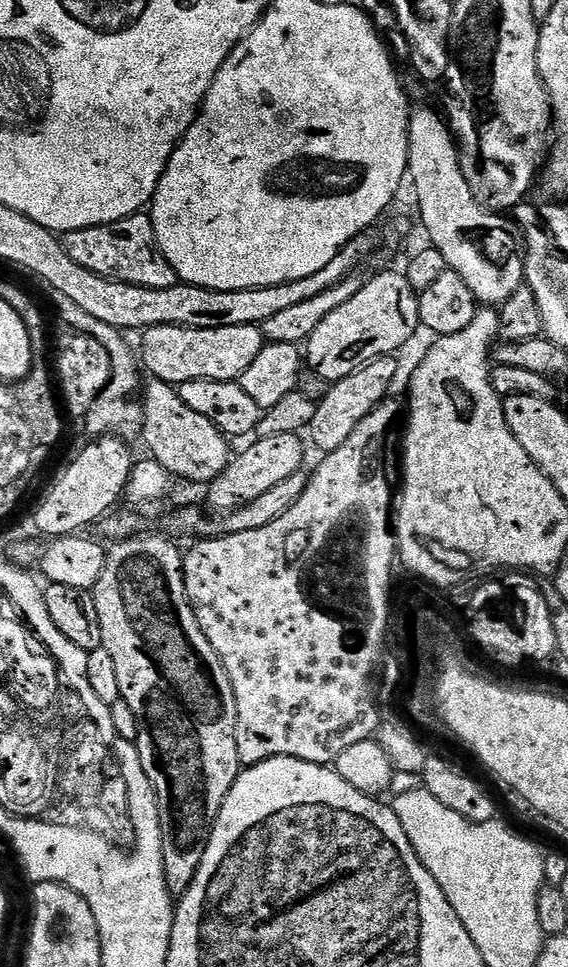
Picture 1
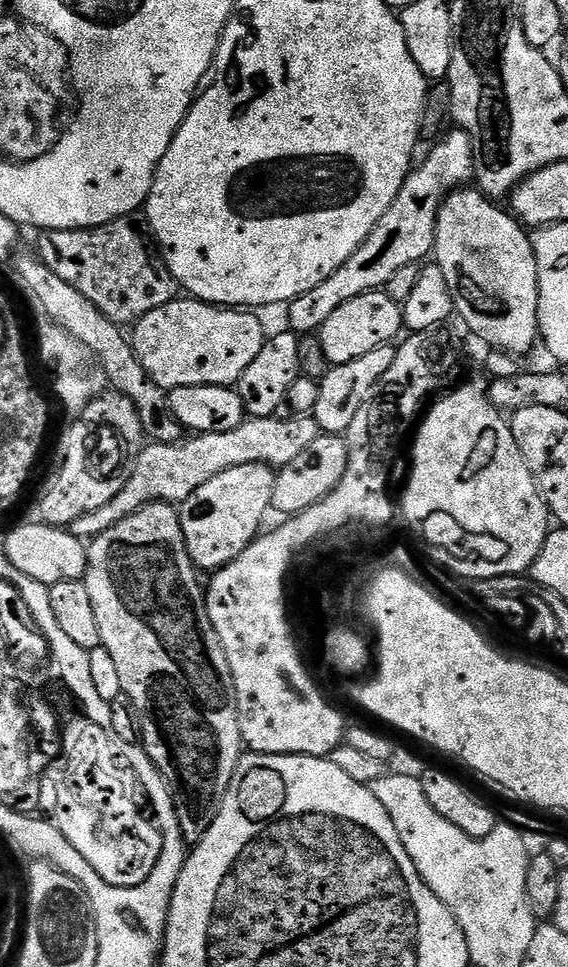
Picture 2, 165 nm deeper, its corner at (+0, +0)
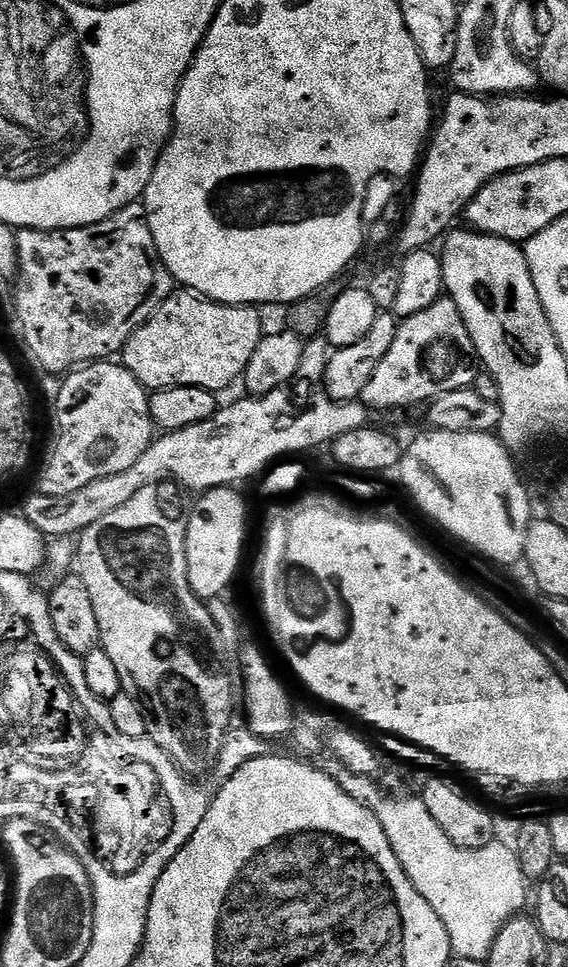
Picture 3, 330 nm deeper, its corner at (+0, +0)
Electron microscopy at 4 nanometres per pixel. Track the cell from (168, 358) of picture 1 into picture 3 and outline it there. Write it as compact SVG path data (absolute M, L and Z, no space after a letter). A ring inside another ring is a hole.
M176 290L173 291L172 295L166 298L166 302L162 302L162 306L156 313L152 315L149 320L127 340L127 342L125 342L122 353L122 363L125 368L130 370L130 374L134 374L134 378L138 378L138 382L149 390L194 386L195 388L204 388L208 392L220 394L223 393L223 388L230 387L235 380L237 383L237 381L243 377L246 366L250 362L254 350L258 350L258 342L262 337L264 337L264 334L259 321L259 314L255 307L246 304L219 304L217 300L205 300L204 297L196 295L196 293L191 290Z

